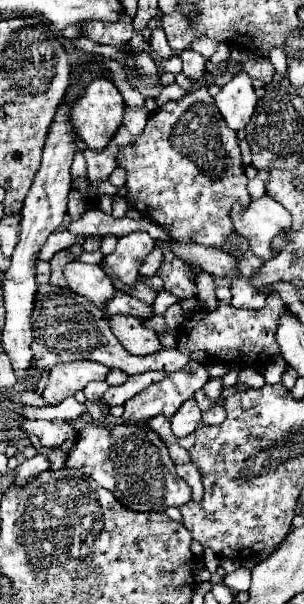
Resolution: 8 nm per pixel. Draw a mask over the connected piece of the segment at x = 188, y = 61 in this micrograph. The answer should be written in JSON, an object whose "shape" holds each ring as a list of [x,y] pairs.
{"shape":[[[184,50],[178,54],[178,58],[182,60],[182,74],[190,80],[200,80],[206,72],[206,58],[200,56],[194,50]]]}

